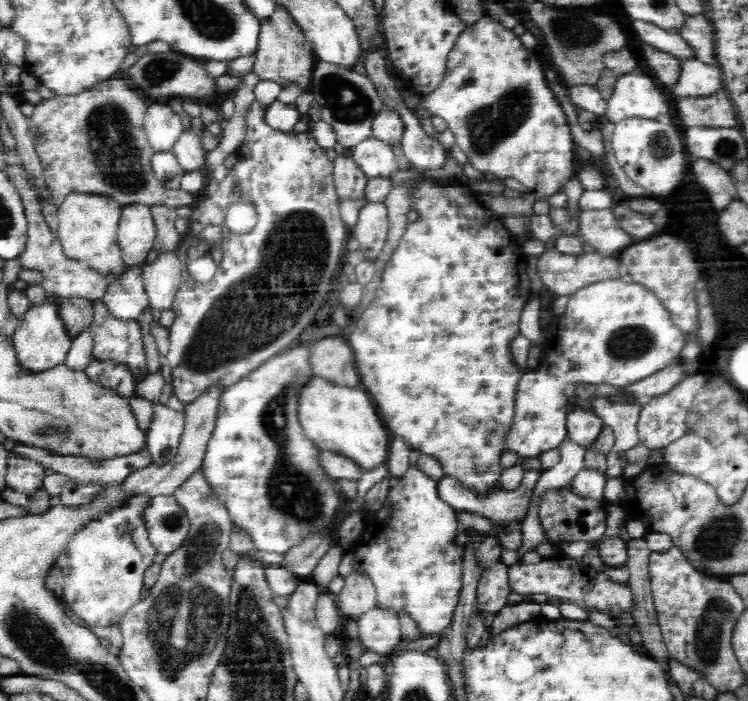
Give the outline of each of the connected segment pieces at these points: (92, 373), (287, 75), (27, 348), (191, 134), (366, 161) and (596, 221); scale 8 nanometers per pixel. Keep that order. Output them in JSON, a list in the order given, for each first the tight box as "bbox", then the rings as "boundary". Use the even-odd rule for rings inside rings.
[{"bbox":[85,358,136,396],"boundary":[[[92,358],[85,368],[87,377],[106,388],[113,388],[120,396],[134,396],[136,383],[123,362],[108,362]]]},{"bbox":[252,3,316,92],"boundary":[[[276,3],[273,13],[261,21],[259,44],[255,51],[256,63],[252,72],[256,73],[256,76],[262,80],[272,80],[281,87],[286,86],[286,82],[293,82],[303,92],[310,89],[316,59],[303,30],[282,3]]]},{"bbox":[11,301,72,371],"boundary":[[[45,301],[40,306],[30,308],[22,319],[16,321],[17,328],[11,339],[22,367],[28,367],[32,371],[44,371],[65,362],[72,338],[68,335],[63,320],[60,319],[56,305],[46,304]]]},{"bbox":[172,128,207,173],"boundary":[[[197,128],[184,129],[173,146],[172,151],[186,173],[196,169],[201,170],[206,160],[207,152],[202,147],[202,140],[198,131]]]},{"bbox":[351,134,398,179],"boundary":[[[371,134],[351,148],[351,158],[368,179],[389,178],[390,173],[398,169],[392,147]]]},{"bbox":[578,208,633,257],"boundary":[[[604,208],[604,210],[580,210],[578,222],[581,237],[597,254],[617,257],[618,254],[626,250],[628,245],[633,244],[629,233],[618,224],[612,208]]]}]

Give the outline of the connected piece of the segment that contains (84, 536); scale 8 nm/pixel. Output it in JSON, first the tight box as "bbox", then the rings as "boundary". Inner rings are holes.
{"bbox":[56,493,157,627],"boundary":[[[134,493],[126,497],[116,510],[111,510],[111,507],[104,509],[96,518],[84,523],[81,530],[67,542],[65,550],[58,555],[56,564],[60,566],[64,575],[62,603],[92,627],[118,624],[126,611],[140,602],[145,570],[157,554],[148,537],[144,511],[150,508],[150,502],[150,495]]]}

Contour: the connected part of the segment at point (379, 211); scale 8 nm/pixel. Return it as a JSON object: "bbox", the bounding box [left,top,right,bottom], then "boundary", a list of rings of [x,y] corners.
{"bbox":[352,202,388,261],"boundary":[[[366,202],[359,210],[352,230],[359,242],[359,250],[368,261],[376,261],[382,253],[388,232],[387,206],[385,203]]]}

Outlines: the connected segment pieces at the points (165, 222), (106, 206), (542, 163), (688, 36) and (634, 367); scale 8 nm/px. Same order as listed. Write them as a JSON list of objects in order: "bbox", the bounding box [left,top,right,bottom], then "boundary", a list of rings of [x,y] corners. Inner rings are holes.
[{"bbox":[149,205,182,254],"boundary":[[[152,205],[149,209],[156,227],[153,249],[160,254],[176,252],[182,235],[175,227],[176,211],[165,205]]]},{"bbox":[57,190,128,277],"boundary":[[[72,190],[57,207],[58,237],[69,260],[82,262],[102,277],[122,274],[128,268],[117,241],[117,230],[123,205],[107,195]]]},{"bbox":[420,15,576,198],"boundary":[[[484,15],[460,34],[449,50],[442,82],[434,92],[422,96],[420,106],[445,120],[456,137],[456,145],[476,170],[491,172],[499,179],[514,178],[541,198],[550,197],[561,192],[564,184],[574,177],[576,166],[570,125],[552,92],[551,82],[544,76],[536,52],[524,47],[520,37],[502,27],[500,20]]]},{"bbox":[677,12,716,65],"boundary":[[[702,12],[694,16],[684,15],[684,24],[677,30],[694,51],[696,59],[713,65],[716,64],[714,31]]]},{"bbox":[504,279,684,458],"boundary":[[[608,279],[582,287],[569,296],[554,342],[540,360],[539,369],[527,370],[516,386],[512,428],[504,438],[504,452],[513,450],[520,458],[558,449],[567,436],[566,409],[578,384],[632,386],[666,368],[679,358],[684,333],[675,326],[667,307],[636,282]]]}]

